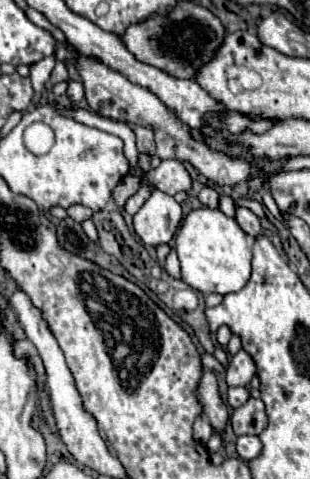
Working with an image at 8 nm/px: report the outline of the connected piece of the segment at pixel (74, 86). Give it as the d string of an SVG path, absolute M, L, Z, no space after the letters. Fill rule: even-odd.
M70 82L66 96L72 100L72 104L78 104L84 98L84 86L80 82Z

